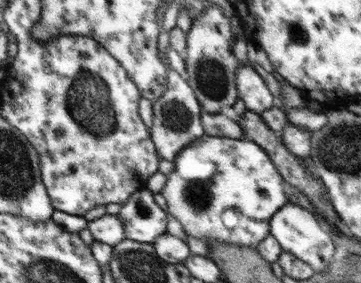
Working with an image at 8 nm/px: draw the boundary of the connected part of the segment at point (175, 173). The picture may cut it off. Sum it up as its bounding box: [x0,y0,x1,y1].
[161,134,295,249]

